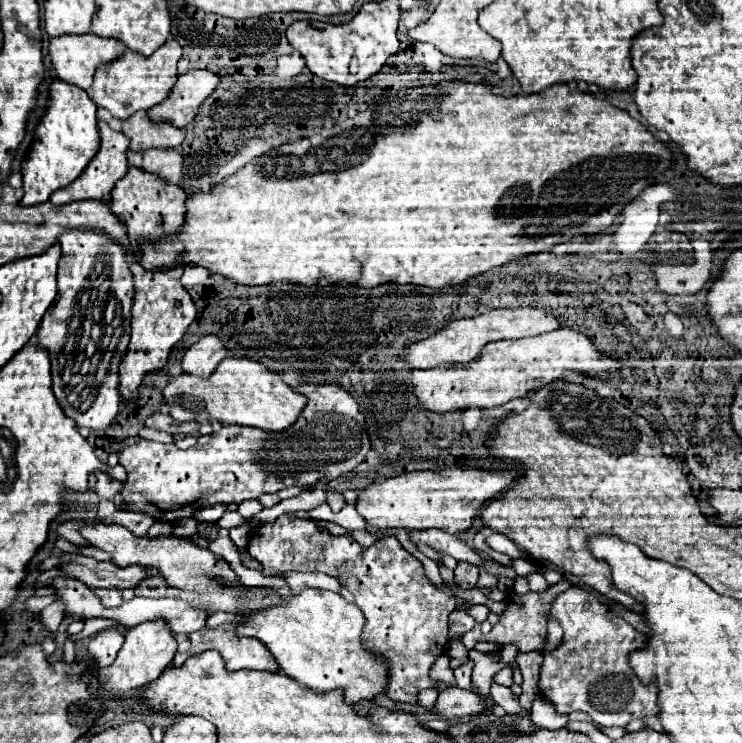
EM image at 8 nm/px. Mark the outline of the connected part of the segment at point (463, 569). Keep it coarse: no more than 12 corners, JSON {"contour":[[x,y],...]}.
{"contour":[[459,562],[455,582],[463,590],[475,588],[479,568]]}

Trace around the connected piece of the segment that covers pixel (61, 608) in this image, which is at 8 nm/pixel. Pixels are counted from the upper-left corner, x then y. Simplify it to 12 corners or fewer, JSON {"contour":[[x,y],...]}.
{"contour":[[53,602],[41,612],[47,630],[57,632],[65,604]]}

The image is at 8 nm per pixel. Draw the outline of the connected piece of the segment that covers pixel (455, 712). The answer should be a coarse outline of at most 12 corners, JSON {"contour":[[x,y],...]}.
{"contour":[[461,688],[439,694],[433,712],[463,718],[487,710],[487,702]]}

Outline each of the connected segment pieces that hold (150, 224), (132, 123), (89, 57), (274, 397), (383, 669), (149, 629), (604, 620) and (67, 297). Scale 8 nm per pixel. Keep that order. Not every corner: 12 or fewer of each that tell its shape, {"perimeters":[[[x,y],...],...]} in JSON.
{"perimeters":[[[129,166],[111,210],[129,238],[175,234],[183,188]],[[147,112],[123,122],[131,150],[179,148],[185,134]],[[95,34],[53,38],[57,78],[91,88],[99,66],[125,54],[125,44]],[[225,358],[163,390],[175,420],[283,432],[307,398],[261,362]],[[307,588],[245,614],[237,634],[267,646],[317,692],[373,702],[387,658],[361,640],[365,616]],[[163,620],[125,634],[97,672],[111,694],[137,692],[171,666],[177,640]],[[579,586],[557,596],[539,692],[599,726],[659,714],[647,638]],[[65,232],[39,324],[51,388],[77,428],[121,406],[129,258]]]}

